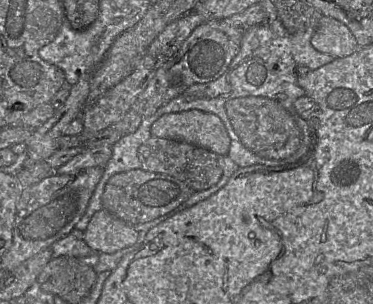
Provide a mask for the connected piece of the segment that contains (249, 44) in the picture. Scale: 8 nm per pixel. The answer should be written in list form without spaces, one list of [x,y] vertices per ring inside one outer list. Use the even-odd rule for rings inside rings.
[[[278,19],[271,25],[259,24],[247,28],[240,51],[224,74],[213,81],[188,87],[152,116],[143,118],[136,132],[122,137],[113,145],[112,157],[104,167],[85,214],[74,229],[81,231],[89,222],[88,211],[102,180],[109,180],[118,173],[141,169],[138,150],[152,137],[152,125],[164,114],[194,109],[218,116],[229,139],[229,151],[224,157],[228,157],[238,167],[253,166],[255,161],[262,159],[272,159],[273,163],[277,163],[280,162],[277,159],[297,157],[299,142],[294,135],[294,126],[300,125],[296,122],[297,113],[293,102],[305,95],[305,91],[297,83],[297,76],[318,69],[334,59],[313,49],[310,45],[313,32],[314,28],[307,28],[297,34],[289,34]],[[252,142],[256,147],[252,148]],[[269,142],[272,143],[270,148],[261,148]]]

